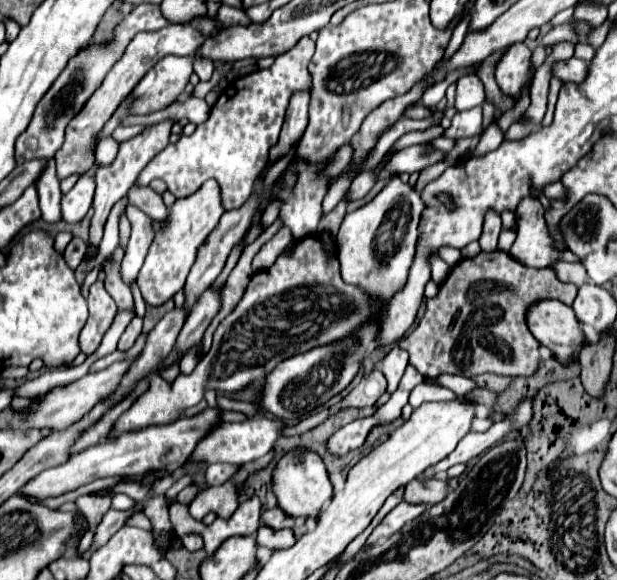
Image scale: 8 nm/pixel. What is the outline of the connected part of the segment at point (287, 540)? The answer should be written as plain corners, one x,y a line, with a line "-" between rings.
261,523
257,529
257,541
267,549
285,549
295,543
295,537
291,529
271,529

